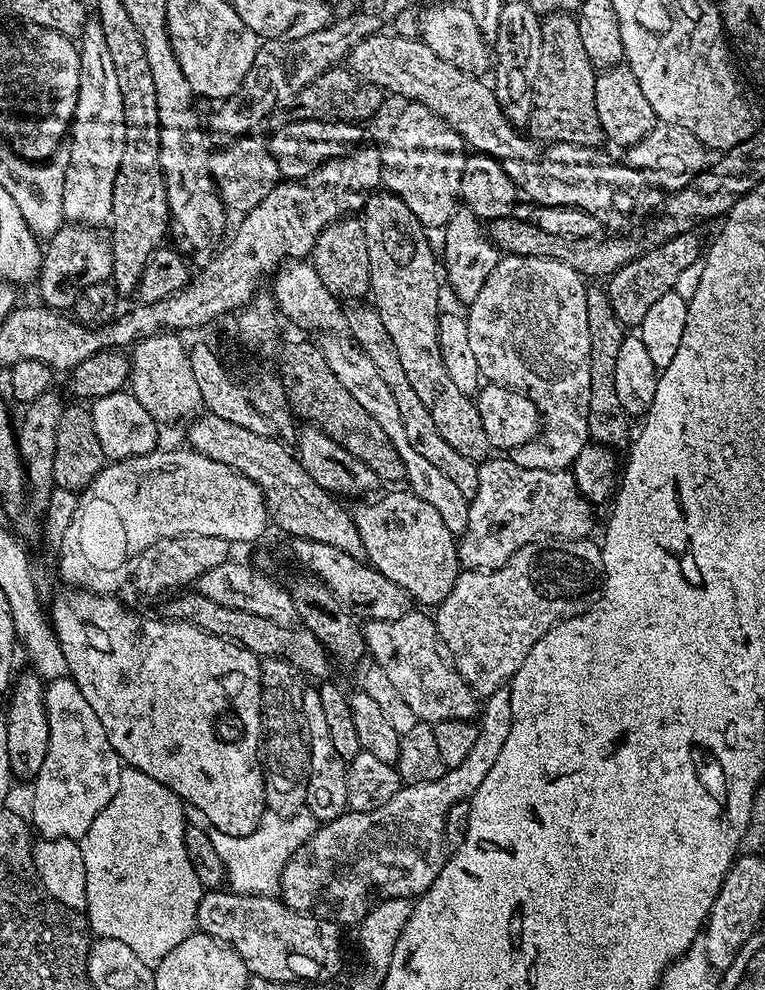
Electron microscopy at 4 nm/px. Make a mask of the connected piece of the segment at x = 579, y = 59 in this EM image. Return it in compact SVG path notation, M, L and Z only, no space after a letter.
M547 13L540 22L542 34L538 72L527 131L543 143L572 143L597 147L602 140L601 122L594 103L597 71L583 49L578 24L571 13Z

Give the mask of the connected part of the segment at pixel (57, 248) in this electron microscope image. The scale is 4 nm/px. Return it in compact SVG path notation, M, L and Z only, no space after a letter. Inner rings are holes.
M64 224L47 241L41 253L36 286L45 307L66 310L73 305L77 289L107 281L113 270L111 241L100 236L97 229L87 225ZM74 286L76 286L74 290Z

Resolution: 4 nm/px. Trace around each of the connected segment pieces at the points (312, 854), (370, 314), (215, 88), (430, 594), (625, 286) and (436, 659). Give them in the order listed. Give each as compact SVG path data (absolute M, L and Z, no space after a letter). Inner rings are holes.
M507 687L494 690L494 694L490 694L482 704L482 711L478 716L478 727L476 729L476 741L474 742L474 750L470 750L470 754L466 754L463 762L458 762L458 766L449 768L442 774L442 778L438 778L434 782L418 782L417 784L404 784L398 790L398 794L394 794L394 798L390 798L390 802L386 802L386 806L378 806L378 810L370 810L369 812L353 812L351 810L343 812L338 818L321 823L316 829L316 835L311 836L304 845L286 862L286 866L282 870L282 878L280 879L279 895L282 897L285 906L292 908L295 912L311 913L313 910L315 915L321 920L332 920L335 924L347 926L359 925L365 919L366 913L370 908L368 895L372 891L384 892L389 900L406 900L409 898L418 898L429 886L434 882L434 878L438 878L440 868L446 859L446 845L444 842L444 823L446 822L446 814L450 810L450 806L454 806L463 800L471 801L472 795L478 790L478 786L482 786L482 781L486 778L486 774L490 774L490 769L494 766L498 754L502 754L502 745L506 742L506 737L510 735L510 722L512 721L512 711L510 710L510 691Z
M353 303L344 313L346 332L351 343L364 352L366 358L370 358L370 362L374 362L374 370L378 370L378 374L382 374L382 382L390 386L390 394L394 394L398 414L402 414L402 427L406 429L406 438L410 446L414 446L414 450L418 450L418 454L422 454L422 458L426 458L430 466L438 466L438 470L442 470L442 474L446 474L446 478L450 478L450 482L454 482L454 486L458 486L458 491L471 502L478 490L480 469L477 461L462 458L462 454L458 454L458 450L454 450L454 446L450 446L450 442L446 442L446 438L438 434L438 426L434 426L434 418L430 418L430 410L426 410L422 398L418 398L414 386L410 386L406 373L402 371L398 350L394 350L394 342L390 342L390 334L386 334L386 326L382 326L382 318L375 307L365 304Z
M176 32L176 45L172 49L182 66L182 74L186 74L186 82L190 82L197 97L223 98L239 90L254 61L257 45L257 36L204 36L204 32L200 32L200 36L184 32L184 36L180 36L180 32Z
M410 490L388 492L373 504L360 504L351 513L365 547L367 563L377 568L390 582L398 582L417 605L441 604L454 590L462 571L457 537L446 530L438 510Z
M692 229L641 251L640 255L607 279L608 301L615 316L625 327L637 327L651 306L654 306L662 295L675 289L679 274L687 267L699 263L704 252L704 241L702 242L698 233L699 231Z
M410 610L397 620L367 621L362 628L367 655L372 656L378 667L386 670L386 678L390 678L398 694L402 694L406 706L414 710L417 721L431 725L443 720L475 721L478 716L478 697L442 655L436 621L424 612L427 611Z

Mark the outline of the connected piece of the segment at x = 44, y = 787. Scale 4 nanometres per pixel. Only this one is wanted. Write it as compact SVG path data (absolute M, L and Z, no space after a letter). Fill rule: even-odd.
M67 675L47 681L44 689L46 722L50 724L50 746L46 762L34 782L30 824L42 840L79 841L90 830L90 822L106 810L110 798L118 794L122 761L110 746L98 714L82 698L82 690Z

